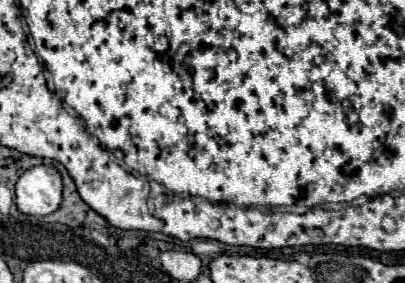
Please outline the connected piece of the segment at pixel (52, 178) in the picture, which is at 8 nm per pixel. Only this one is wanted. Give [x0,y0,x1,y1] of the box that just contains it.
[16,165,62,215]

